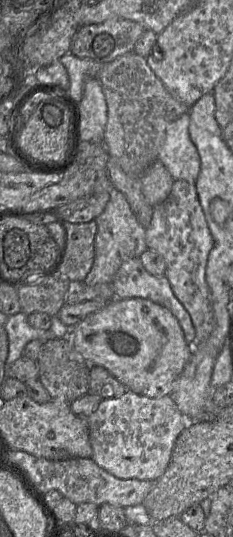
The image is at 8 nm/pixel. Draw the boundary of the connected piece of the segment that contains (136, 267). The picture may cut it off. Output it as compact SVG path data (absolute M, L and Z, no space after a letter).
M139 258L125 261L117 271L112 286L115 299L143 298L167 308L178 320L186 342L192 346L195 328L192 319L174 295L165 276L155 277L143 267Z

